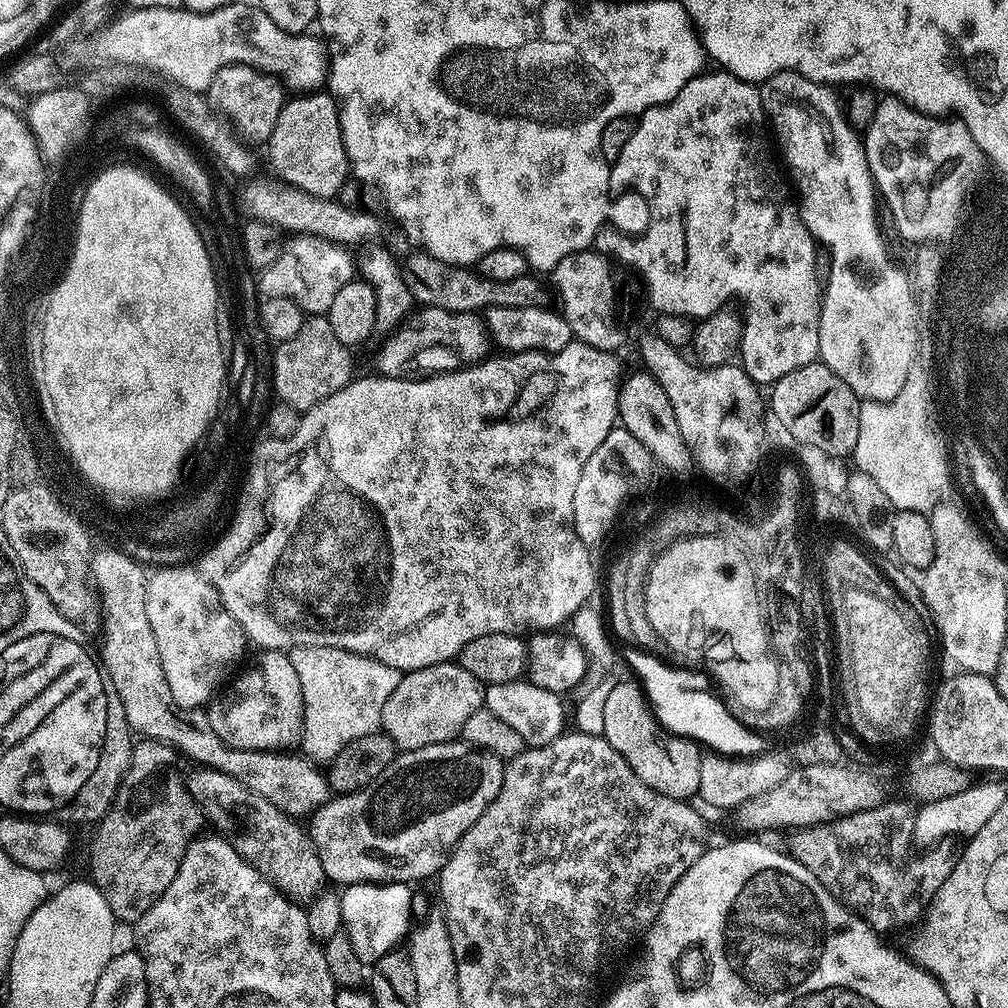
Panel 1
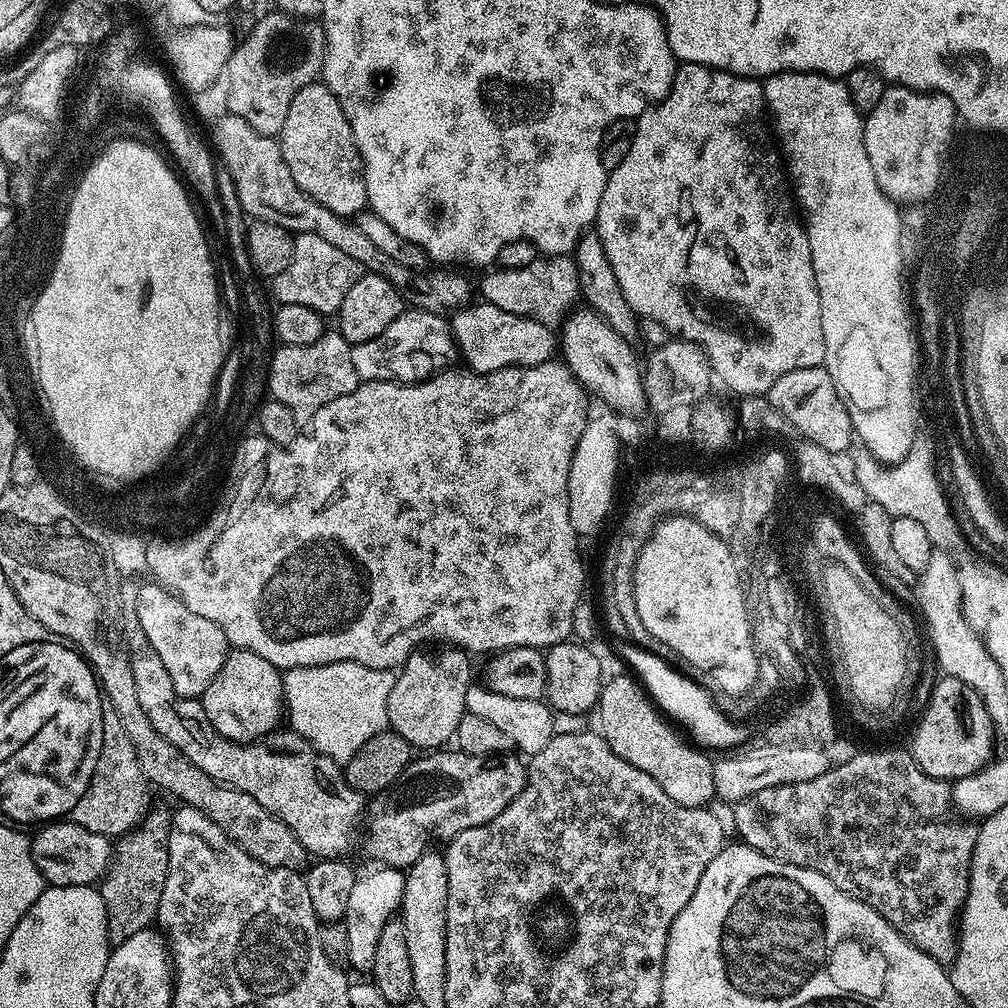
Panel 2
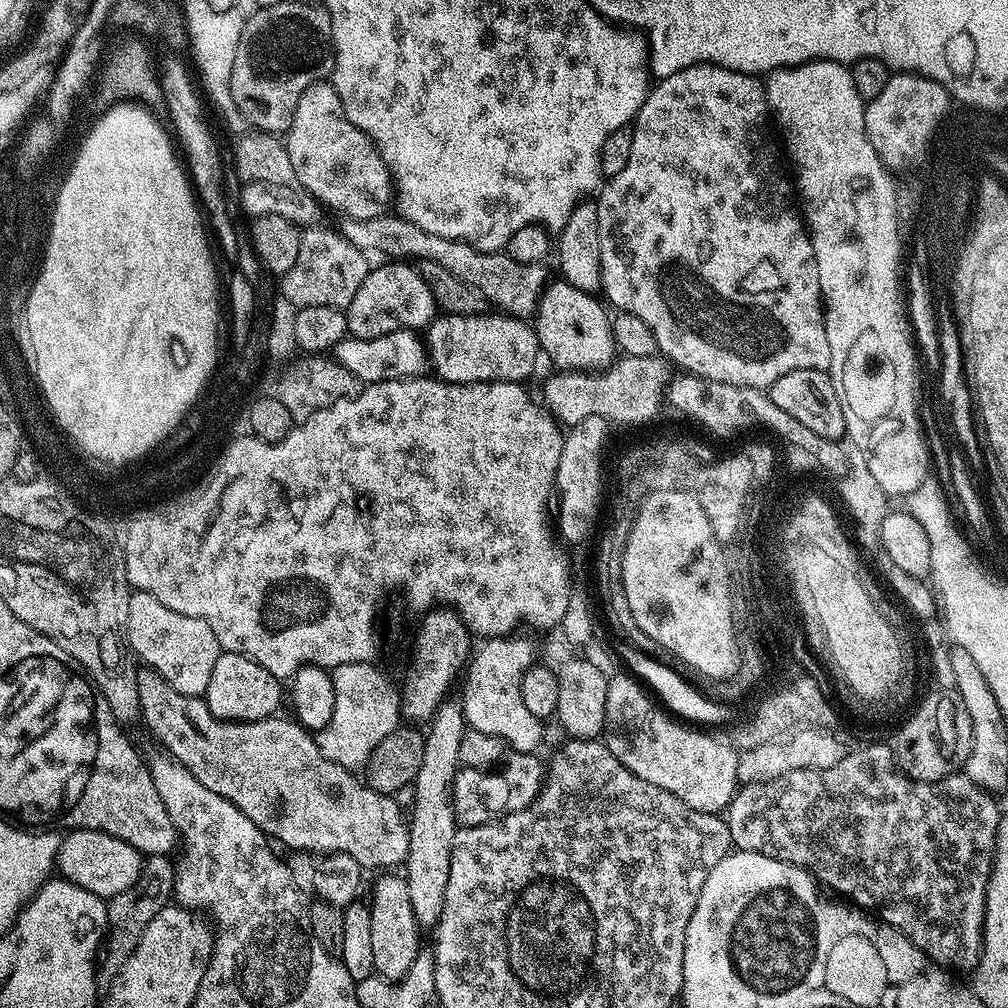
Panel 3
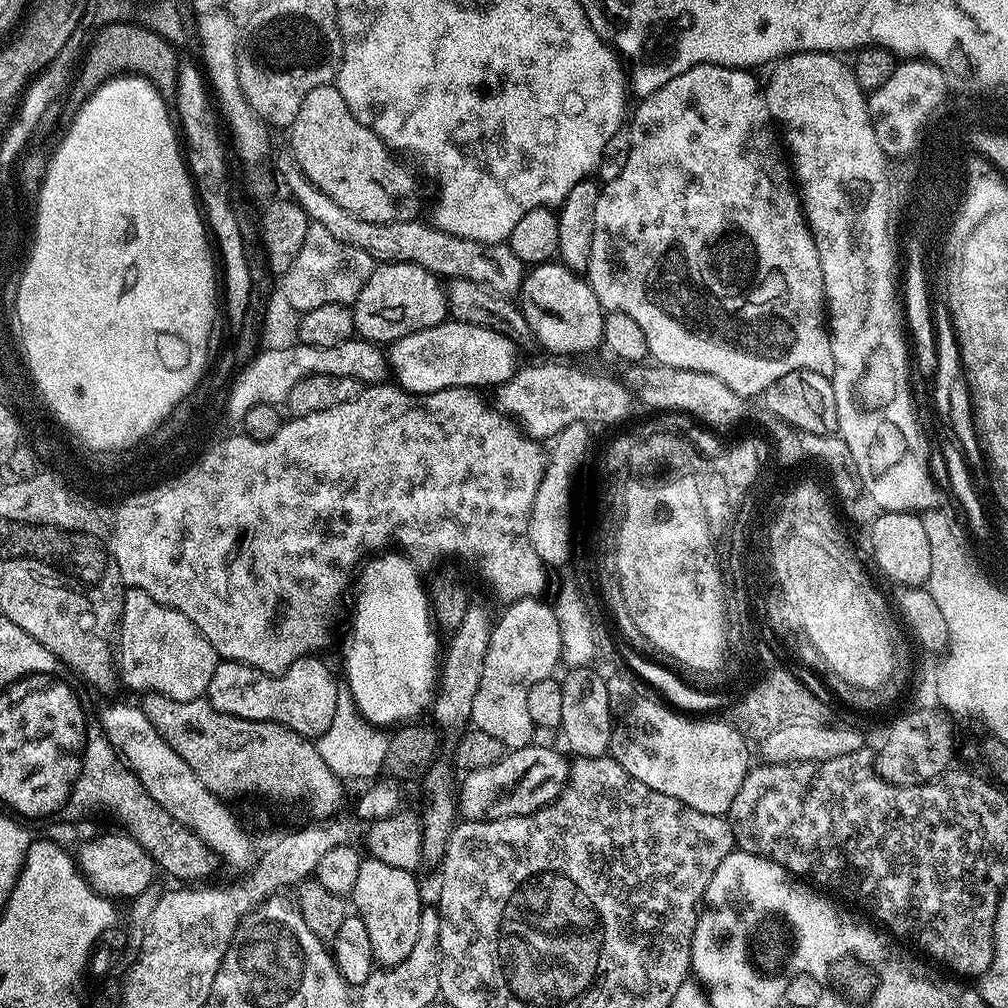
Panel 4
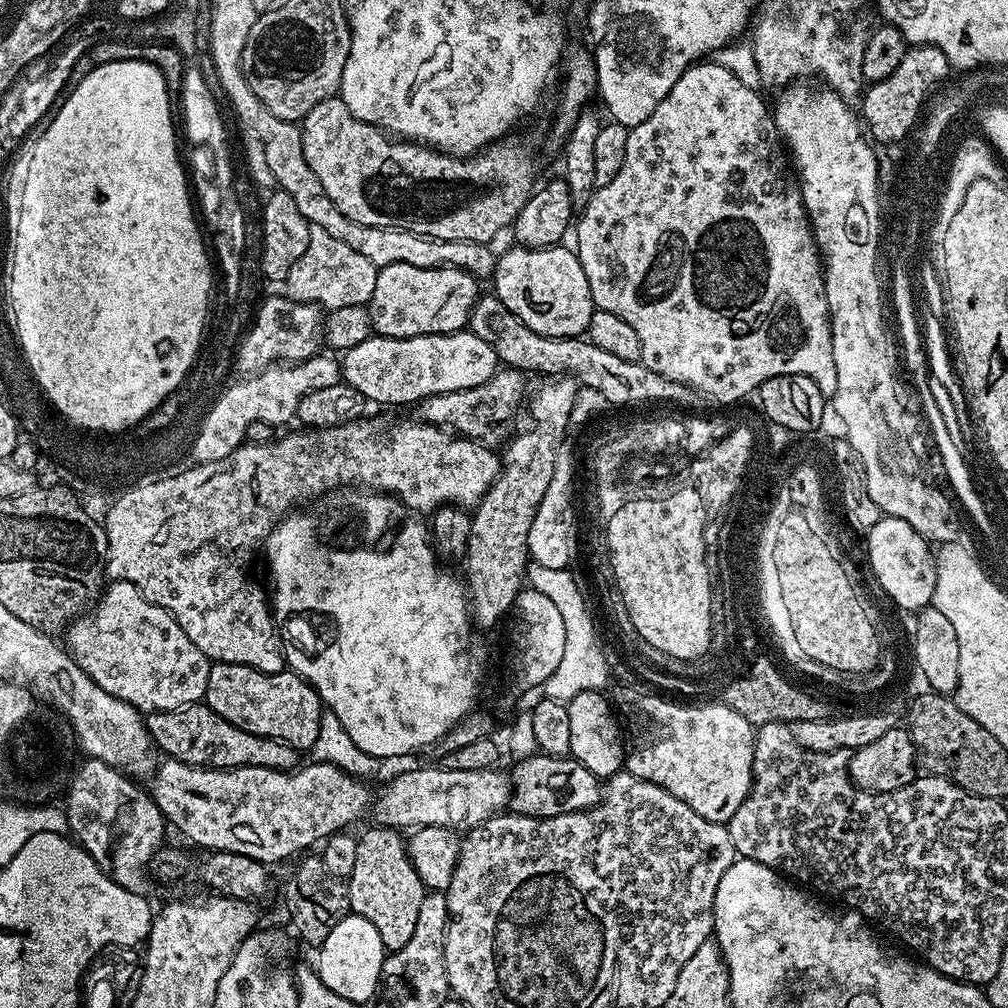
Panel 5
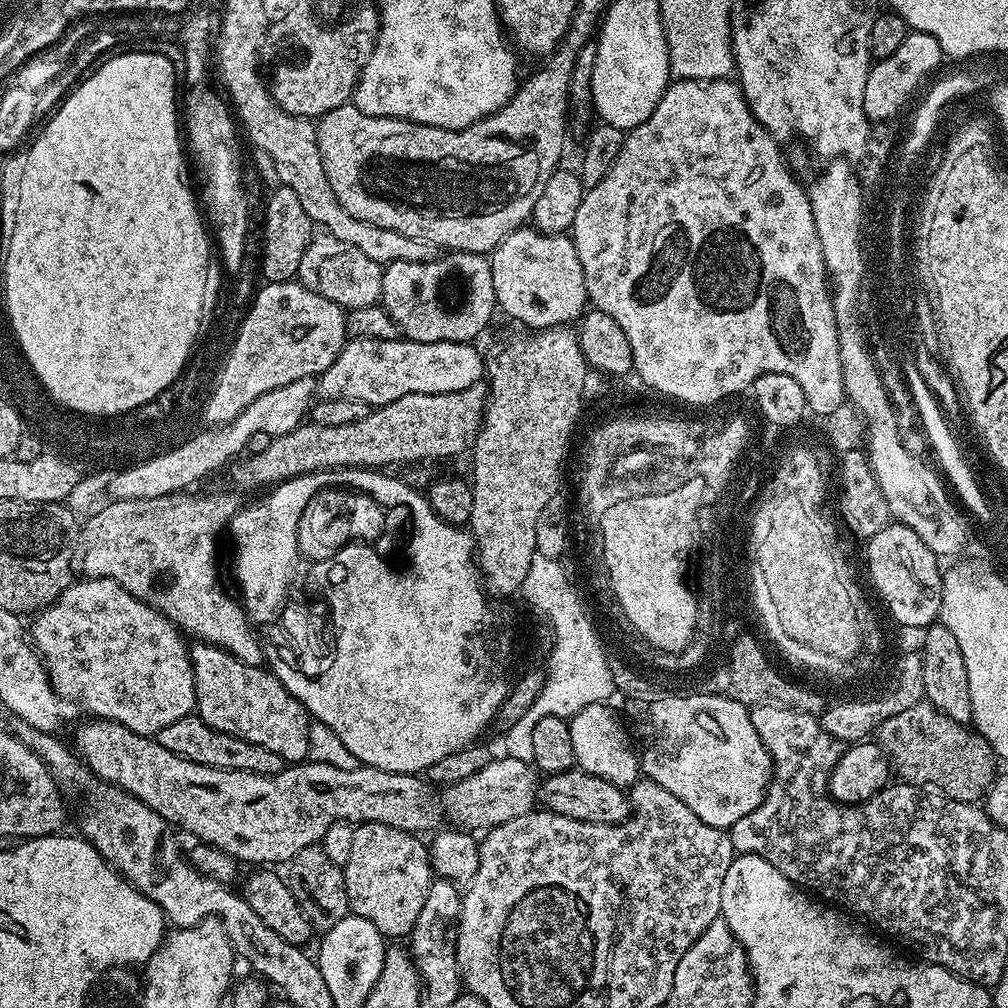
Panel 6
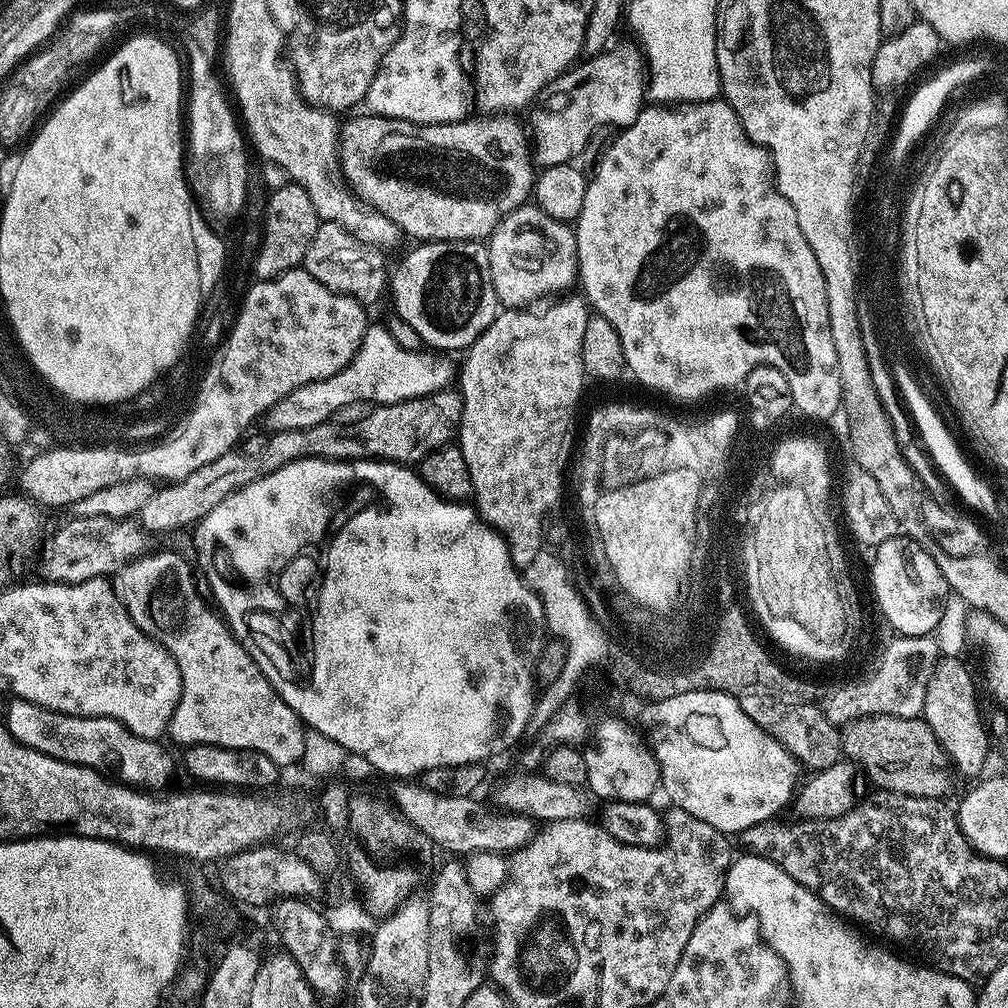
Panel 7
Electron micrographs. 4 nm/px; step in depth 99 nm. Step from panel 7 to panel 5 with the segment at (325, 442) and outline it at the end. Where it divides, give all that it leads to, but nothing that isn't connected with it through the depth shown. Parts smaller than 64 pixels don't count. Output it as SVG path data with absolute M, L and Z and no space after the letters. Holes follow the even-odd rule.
M501 367L493 376L486 378L482 386L434 394L419 401L419 419L426 424L435 424L438 428L451 430L455 435L466 436L469 440L479 440L489 446L496 446L496 443L499 445L509 439L508 427L512 424L512 415L519 408L521 411L525 403L524 380L525 373L519 372L517 368Z

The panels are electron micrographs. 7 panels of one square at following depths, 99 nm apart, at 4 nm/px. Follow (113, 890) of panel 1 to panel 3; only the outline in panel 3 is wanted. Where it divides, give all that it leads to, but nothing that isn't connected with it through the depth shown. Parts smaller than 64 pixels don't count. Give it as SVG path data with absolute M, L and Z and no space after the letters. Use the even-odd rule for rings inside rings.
M150 856L143 861L140 876L136 885L122 894L111 897L107 901L108 927L106 929L106 943L102 948L102 959L95 969L96 994L103 998L110 986L116 981L116 976L122 970L126 958L138 946L146 926L173 899L172 883L176 880L176 870L168 856Z

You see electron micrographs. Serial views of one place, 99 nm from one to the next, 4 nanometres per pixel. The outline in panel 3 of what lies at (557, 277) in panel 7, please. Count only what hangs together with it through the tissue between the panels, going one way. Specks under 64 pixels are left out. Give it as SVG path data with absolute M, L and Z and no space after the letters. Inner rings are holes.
M562 278L553 279L542 292L534 315L534 327L541 353L546 360L548 356L550 363L557 364L557 369L603 372L617 359L618 349L612 337L609 309L596 299L593 293L574 290L574 286Z

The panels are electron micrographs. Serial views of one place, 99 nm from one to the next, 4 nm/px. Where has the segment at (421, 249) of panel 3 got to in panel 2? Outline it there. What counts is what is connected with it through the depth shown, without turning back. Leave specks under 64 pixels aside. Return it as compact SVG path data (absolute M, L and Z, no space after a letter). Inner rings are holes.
M538 256L529 265L518 268L500 268L496 272L488 272L478 280L478 292L485 301L499 309L507 310L544 324L548 327L559 325L569 310L579 299L579 280L577 278L576 261L567 256Z

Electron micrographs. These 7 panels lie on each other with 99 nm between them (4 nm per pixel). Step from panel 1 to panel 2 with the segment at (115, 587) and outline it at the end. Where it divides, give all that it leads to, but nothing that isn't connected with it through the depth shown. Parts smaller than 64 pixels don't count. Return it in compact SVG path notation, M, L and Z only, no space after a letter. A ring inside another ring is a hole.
M136 619L128 623L128 635L132 643L132 673L134 674L134 690L138 690L138 702L150 718L150 726L170 742L170 746L177 748L202 774L210 774L210 778L218 784L228 784L231 788L242 790L242 794L250 794L258 806L262 806L270 814L277 816L282 823L290 828L292 833L302 842L305 853L316 858L340 858L352 848L352 835L356 827L361 827L362 817L366 812L366 800L361 793L356 792L346 782L341 765L335 764L330 758L326 758L318 750L306 742L296 732L291 730L277 730L260 740L241 742L231 740L218 730L206 718L206 710L202 710L199 699L182 698L174 690L174 682L170 682L170 674L166 674L166 666L162 666L162 658L158 658L154 646L146 638L142 626Z

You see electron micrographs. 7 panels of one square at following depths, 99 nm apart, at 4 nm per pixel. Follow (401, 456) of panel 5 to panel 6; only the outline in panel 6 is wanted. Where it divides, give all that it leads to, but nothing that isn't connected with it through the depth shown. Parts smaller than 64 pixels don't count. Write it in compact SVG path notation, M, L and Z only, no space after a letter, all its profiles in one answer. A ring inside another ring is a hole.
M185 490L156 498L109 499L104 508L83 521L79 529L78 568L84 571L81 573L85 577L101 576L118 582L137 600L163 612L181 633L194 636L195 641L218 646L250 666L261 666L265 663L265 645L258 639L257 629L244 613L243 603L235 595L228 596L216 569L216 539L223 528L225 531L231 525L232 517L242 504L242 500L235 496L237 493L232 492L204 492L195 496L195 491Z

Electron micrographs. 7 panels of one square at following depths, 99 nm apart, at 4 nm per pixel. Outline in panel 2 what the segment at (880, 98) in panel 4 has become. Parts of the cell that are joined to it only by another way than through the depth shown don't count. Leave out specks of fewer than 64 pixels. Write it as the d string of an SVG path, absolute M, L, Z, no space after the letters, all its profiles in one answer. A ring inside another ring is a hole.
M892 84L885 87L878 106L863 117L866 158L870 158L878 186L892 200L896 201L899 196L919 199L935 188L954 108L954 102L941 92L915 92Z

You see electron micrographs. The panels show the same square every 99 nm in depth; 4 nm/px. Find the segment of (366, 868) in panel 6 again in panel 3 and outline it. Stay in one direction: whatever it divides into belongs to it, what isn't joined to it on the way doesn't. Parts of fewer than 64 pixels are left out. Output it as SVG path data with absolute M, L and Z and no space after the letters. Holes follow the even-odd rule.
M380 874L376 885L372 888L372 900L367 901L370 914L368 927L368 944L374 946L372 966L375 975L385 980L401 980L414 966L414 958L422 950L420 935L422 929L414 918L414 910L410 906L410 890L406 886L403 875ZM396 875L396 876L392 876Z

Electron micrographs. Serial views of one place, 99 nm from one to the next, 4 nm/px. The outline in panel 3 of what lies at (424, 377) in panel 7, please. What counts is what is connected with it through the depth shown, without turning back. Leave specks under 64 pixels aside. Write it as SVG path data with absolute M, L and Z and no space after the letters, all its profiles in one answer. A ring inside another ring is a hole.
M440 314L426 329L426 356L437 377L447 384L477 384L487 380L527 381L527 376L536 368L536 359L541 359L540 343L536 329L523 319L507 314L449 315Z

